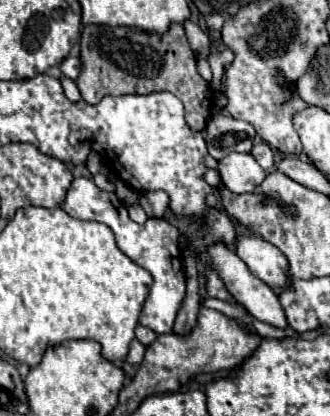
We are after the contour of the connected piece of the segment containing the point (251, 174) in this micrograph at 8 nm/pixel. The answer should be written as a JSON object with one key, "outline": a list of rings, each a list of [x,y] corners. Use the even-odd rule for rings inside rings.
{"outline":[[[229,153],[219,161],[223,185],[233,193],[251,193],[267,177],[267,171],[251,153]]]}

